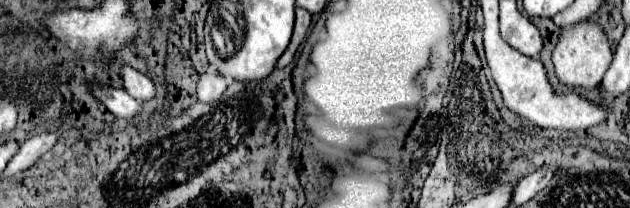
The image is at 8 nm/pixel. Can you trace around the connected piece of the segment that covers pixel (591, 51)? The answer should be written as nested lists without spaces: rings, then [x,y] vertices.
[[[592,20],[564,26],[564,30],[560,30],[558,44],[552,52],[552,62],[556,68],[556,76],[560,78],[562,84],[574,86],[574,88],[588,88],[588,90],[596,88],[602,82],[602,76],[612,62],[610,42],[608,42],[604,30]]]

